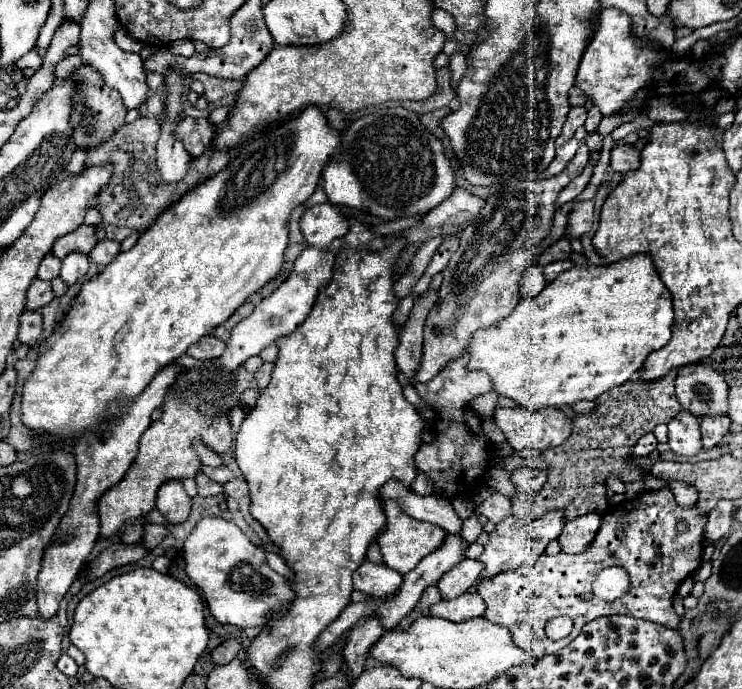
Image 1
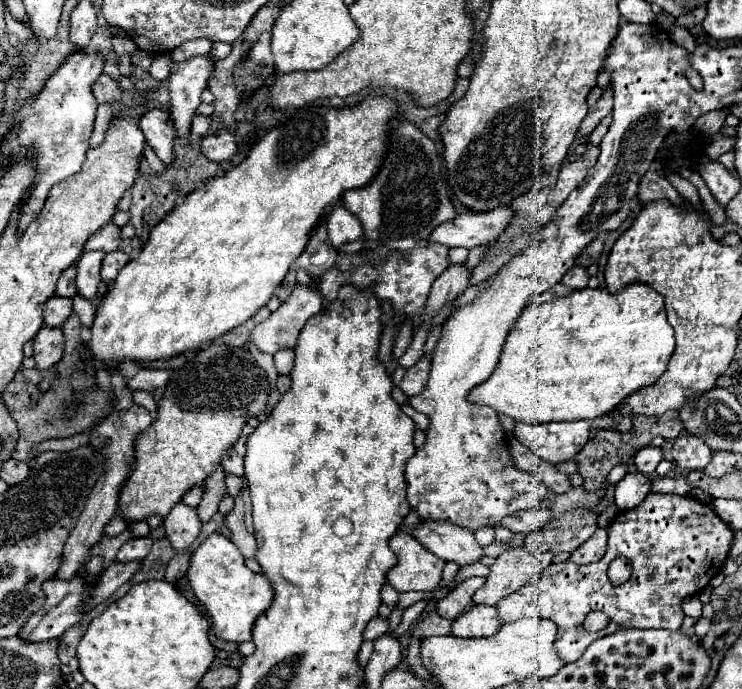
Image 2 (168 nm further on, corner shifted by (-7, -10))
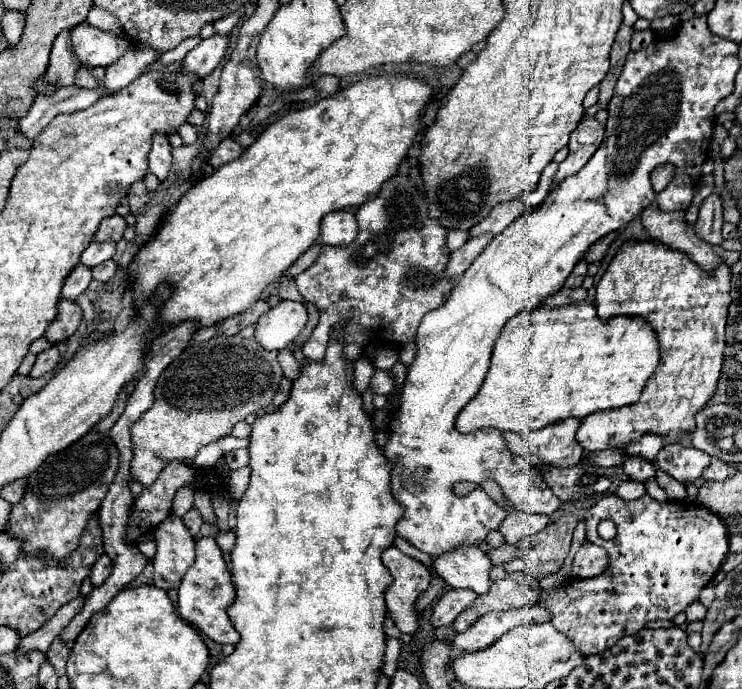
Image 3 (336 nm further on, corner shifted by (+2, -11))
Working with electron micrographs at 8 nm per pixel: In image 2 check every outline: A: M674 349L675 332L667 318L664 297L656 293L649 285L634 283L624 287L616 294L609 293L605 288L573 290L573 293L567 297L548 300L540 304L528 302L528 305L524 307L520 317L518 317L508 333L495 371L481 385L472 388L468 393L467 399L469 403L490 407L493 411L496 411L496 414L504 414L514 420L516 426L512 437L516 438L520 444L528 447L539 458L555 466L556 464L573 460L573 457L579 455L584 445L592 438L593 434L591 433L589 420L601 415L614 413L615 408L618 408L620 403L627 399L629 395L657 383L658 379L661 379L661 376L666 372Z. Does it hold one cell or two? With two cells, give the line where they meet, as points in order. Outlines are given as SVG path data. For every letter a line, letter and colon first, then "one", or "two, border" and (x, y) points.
A: two, border (587, 421), (585, 419), (578, 419), (574, 421), (545, 423), (516, 422)

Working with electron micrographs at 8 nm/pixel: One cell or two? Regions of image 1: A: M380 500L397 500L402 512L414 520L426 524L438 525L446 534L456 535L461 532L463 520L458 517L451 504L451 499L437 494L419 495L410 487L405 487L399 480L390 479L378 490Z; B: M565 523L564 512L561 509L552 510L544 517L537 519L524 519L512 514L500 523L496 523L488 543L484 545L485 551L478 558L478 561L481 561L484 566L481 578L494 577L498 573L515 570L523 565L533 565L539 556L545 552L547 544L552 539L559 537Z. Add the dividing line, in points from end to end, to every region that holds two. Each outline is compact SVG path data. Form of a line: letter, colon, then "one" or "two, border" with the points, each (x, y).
A: one
B: one

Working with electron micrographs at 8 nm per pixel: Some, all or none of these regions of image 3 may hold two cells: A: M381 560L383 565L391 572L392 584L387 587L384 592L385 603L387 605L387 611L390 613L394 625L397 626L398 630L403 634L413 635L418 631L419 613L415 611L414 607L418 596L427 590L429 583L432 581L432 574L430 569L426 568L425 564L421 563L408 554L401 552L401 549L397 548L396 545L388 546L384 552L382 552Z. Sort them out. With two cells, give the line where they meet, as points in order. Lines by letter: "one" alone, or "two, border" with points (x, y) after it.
A: one

